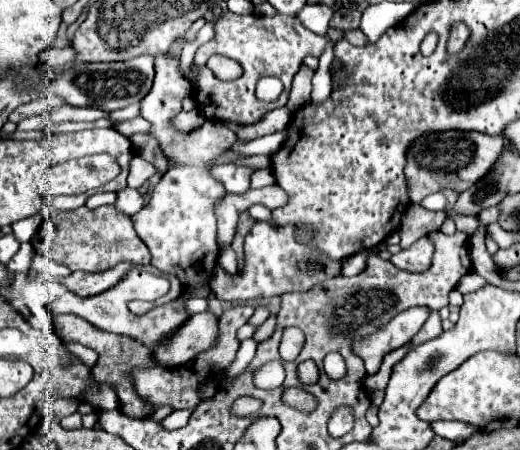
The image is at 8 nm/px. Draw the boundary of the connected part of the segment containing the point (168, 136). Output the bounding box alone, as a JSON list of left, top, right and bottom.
[133,52,237,294]

